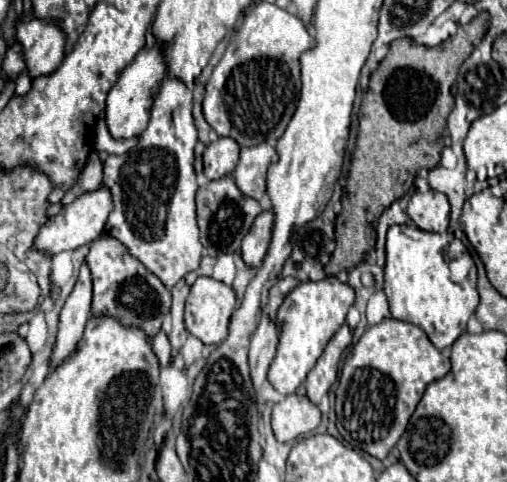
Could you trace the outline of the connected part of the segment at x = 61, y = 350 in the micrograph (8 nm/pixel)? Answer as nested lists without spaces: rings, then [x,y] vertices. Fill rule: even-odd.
[[[87,262],[81,264],[81,272],[77,278],[77,284],[73,292],[69,294],[61,316],[59,316],[59,332],[55,350],[51,354],[51,366],[59,366],[71,352],[75,352],[75,344],[83,336],[83,328],[91,316],[91,298],[93,298],[93,282],[91,282],[91,270]]]

